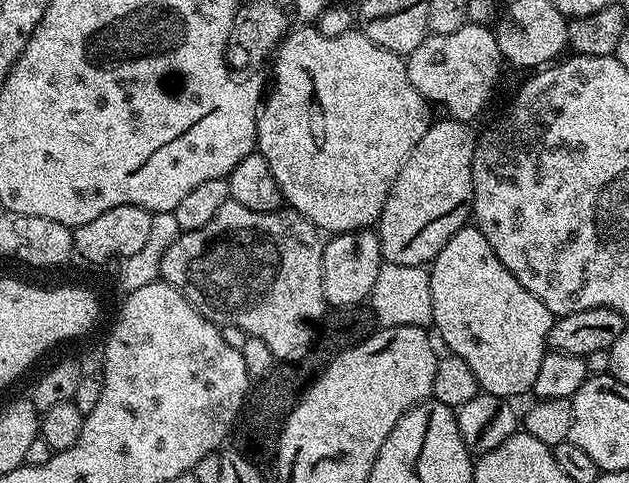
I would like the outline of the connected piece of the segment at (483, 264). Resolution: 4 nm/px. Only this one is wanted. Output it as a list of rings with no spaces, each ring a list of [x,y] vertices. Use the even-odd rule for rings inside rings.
[[[464,226],[441,246],[429,265],[431,293],[433,294],[433,328],[439,331],[450,355],[461,358],[477,378],[480,389],[489,395],[502,397],[530,393],[537,382],[537,370],[541,370],[541,358],[549,351],[547,335],[553,317],[542,302],[501,263],[493,254],[493,246],[485,242],[485,234],[474,226]]]

